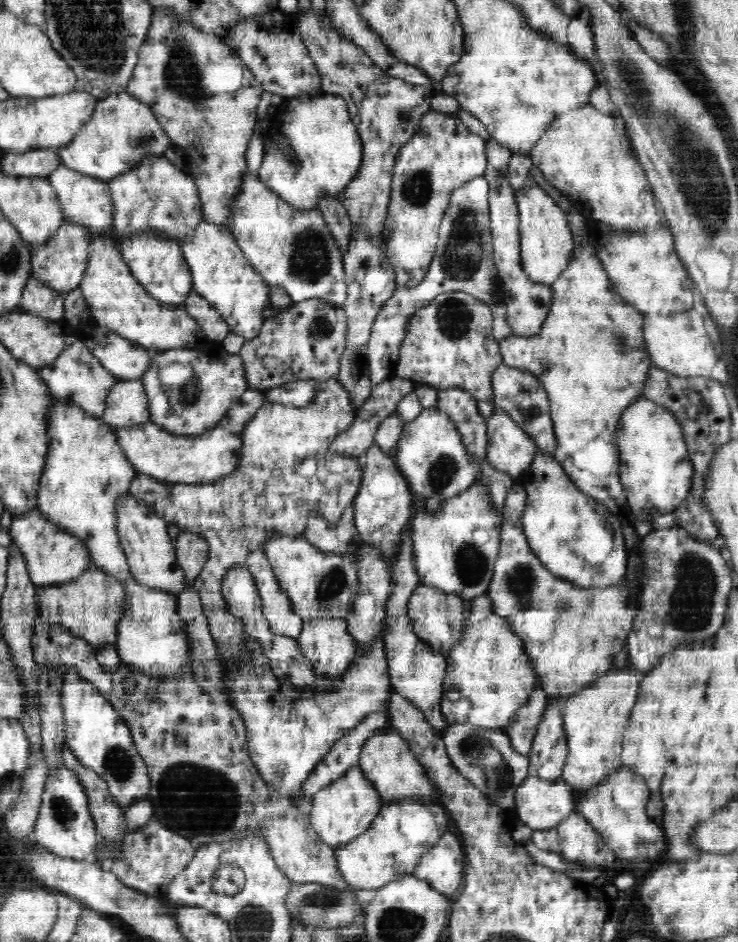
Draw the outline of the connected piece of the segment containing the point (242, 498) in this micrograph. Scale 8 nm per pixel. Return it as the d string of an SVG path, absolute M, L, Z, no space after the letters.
M336 378L317 381L313 399L306 407L264 401L241 432L242 446L238 452L237 466L217 482L173 483L150 478L141 473L131 482L129 494L148 505L167 524L174 523L179 530L186 528L188 531L195 531L196 534L202 534L207 539L210 547L209 558L202 573L194 580L193 589L200 597L201 608L209 622L217 653L223 658L227 669L232 669L233 672L240 672L245 664L248 665L249 672L252 669L250 663L252 656L246 651L251 636L244 630L244 623L240 624L238 618L228 612L227 602L221 593L221 579L234 566L244 564L253 550L262 549L273 537L302 537L312 516L324 517L330 525L349 517L353 499L356 498L358 488L361 486L363 459L334 453L331 446L342 432L351 428L356 413L357 408L353 408L348 391Z

